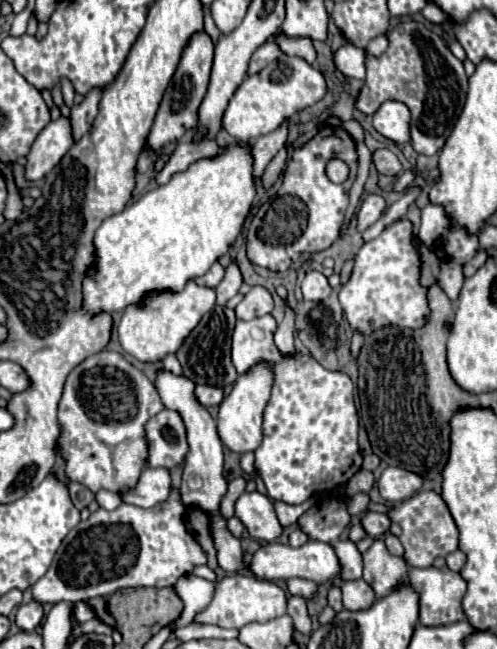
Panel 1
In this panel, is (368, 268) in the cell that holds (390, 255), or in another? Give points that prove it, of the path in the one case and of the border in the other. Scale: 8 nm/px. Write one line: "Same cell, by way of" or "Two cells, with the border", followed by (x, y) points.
Same cell, by way of (377, 256)

